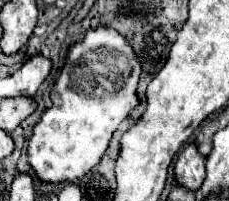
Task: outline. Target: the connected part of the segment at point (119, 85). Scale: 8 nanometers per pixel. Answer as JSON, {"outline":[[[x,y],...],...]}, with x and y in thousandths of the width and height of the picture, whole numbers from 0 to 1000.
{"outline":[[[485,129],[371,159],[362,199],[301,239],[293,308],[223,448],[231,527],[188,557],[127,687],[127,816],[179,905],[362,886],[441,806],[511,627],[607,527],[607,378],[616,318],[581,229]]]}

